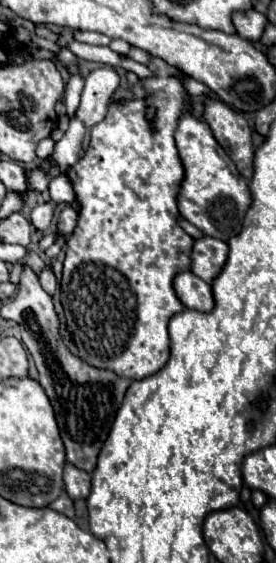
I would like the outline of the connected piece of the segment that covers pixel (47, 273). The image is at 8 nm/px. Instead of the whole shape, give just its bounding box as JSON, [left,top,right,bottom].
[39,267,57,295]

